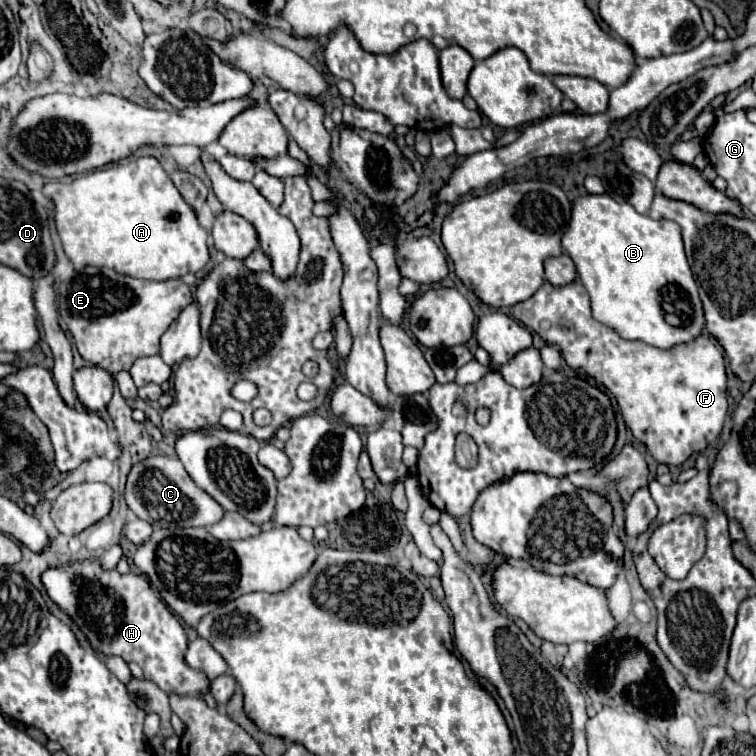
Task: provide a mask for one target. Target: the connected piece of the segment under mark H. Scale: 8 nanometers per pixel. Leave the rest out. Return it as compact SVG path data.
M87 557L45 569L41 573L41 583L49 599L73 619L101 657L115 655L127 663L139 663L145 677L167 695L203 699L203 695L209 693L211 679L185 663L189 639L181 619L165 605L159 591L151 587L143 573L119 573L117 567L105 569L99 557Z

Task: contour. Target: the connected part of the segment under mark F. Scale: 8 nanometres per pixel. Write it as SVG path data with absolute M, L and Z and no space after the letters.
M579 279L565 287L545 283L531 299L513 307L513 317L535 329L547 343L559 345L561 355L571 369L585 369L597 383L605 385L605 389L617 399L633 437L647 447L655 461L665 465L681 465L693 453L703 453L717 441L729 413L727 373L723 351L711 341L709 335L701 335L695 343L687 343L687 347L673 347L671 351L655 349L643 341L623 341L613 329L593 319L589 295Z

